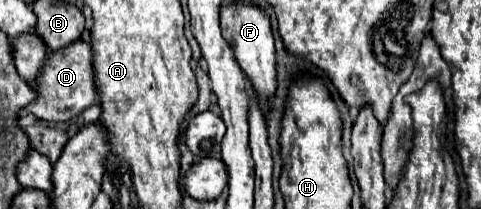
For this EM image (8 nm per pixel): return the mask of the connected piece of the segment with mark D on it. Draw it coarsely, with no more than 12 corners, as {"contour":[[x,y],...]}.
{"contour":[[92,49],[48,53],[18,117],[70,121],[98,103]]}

